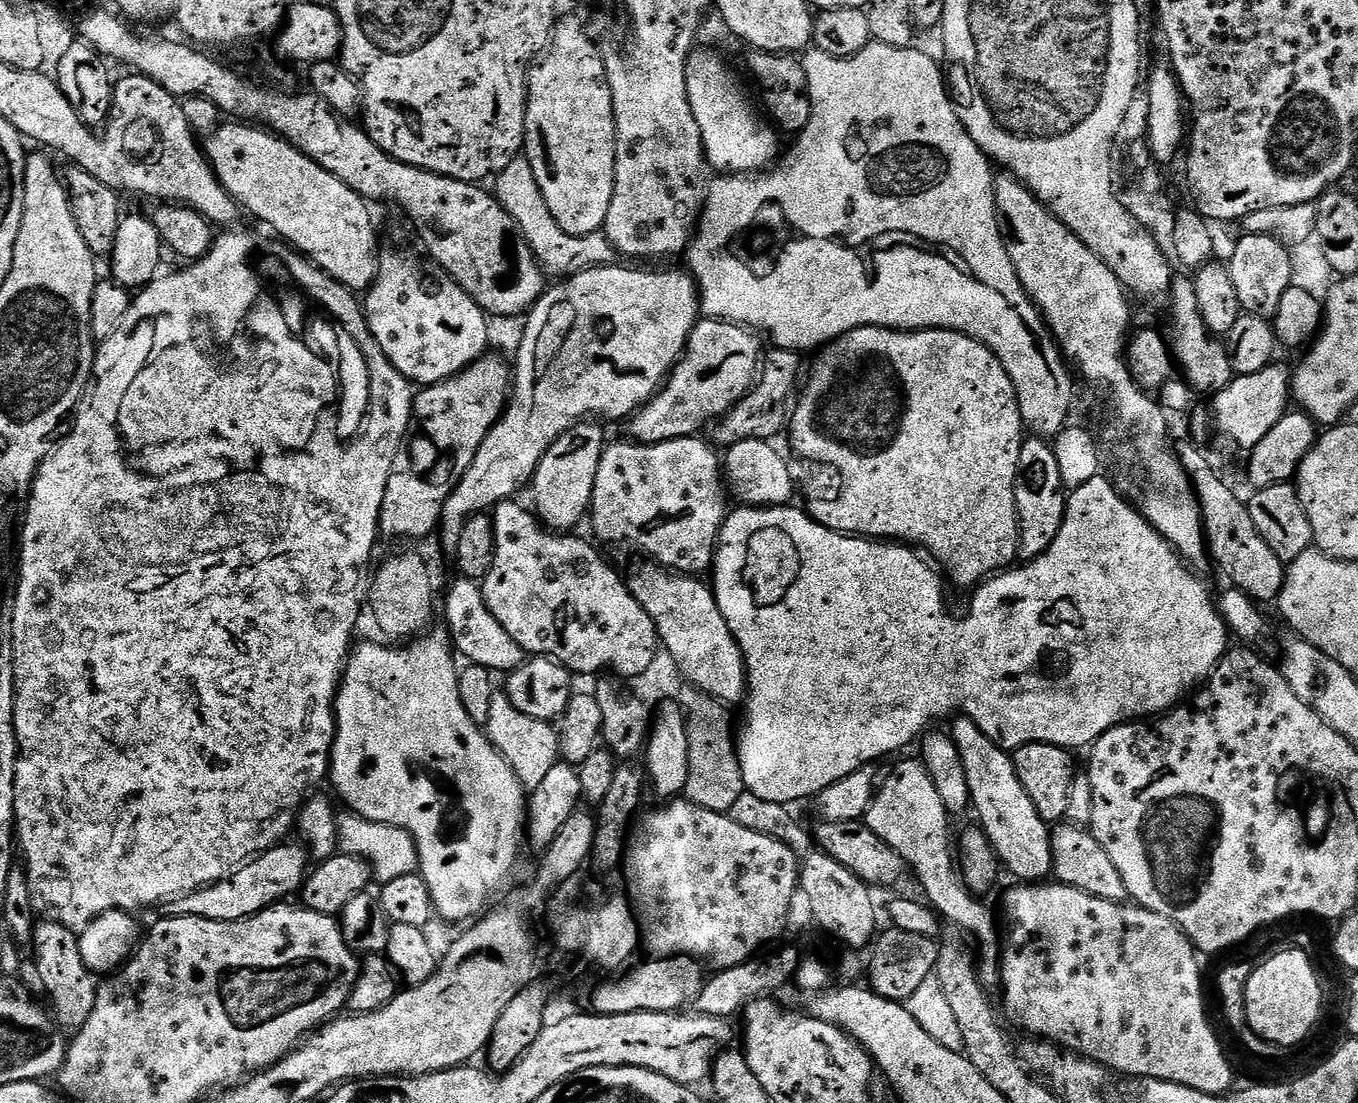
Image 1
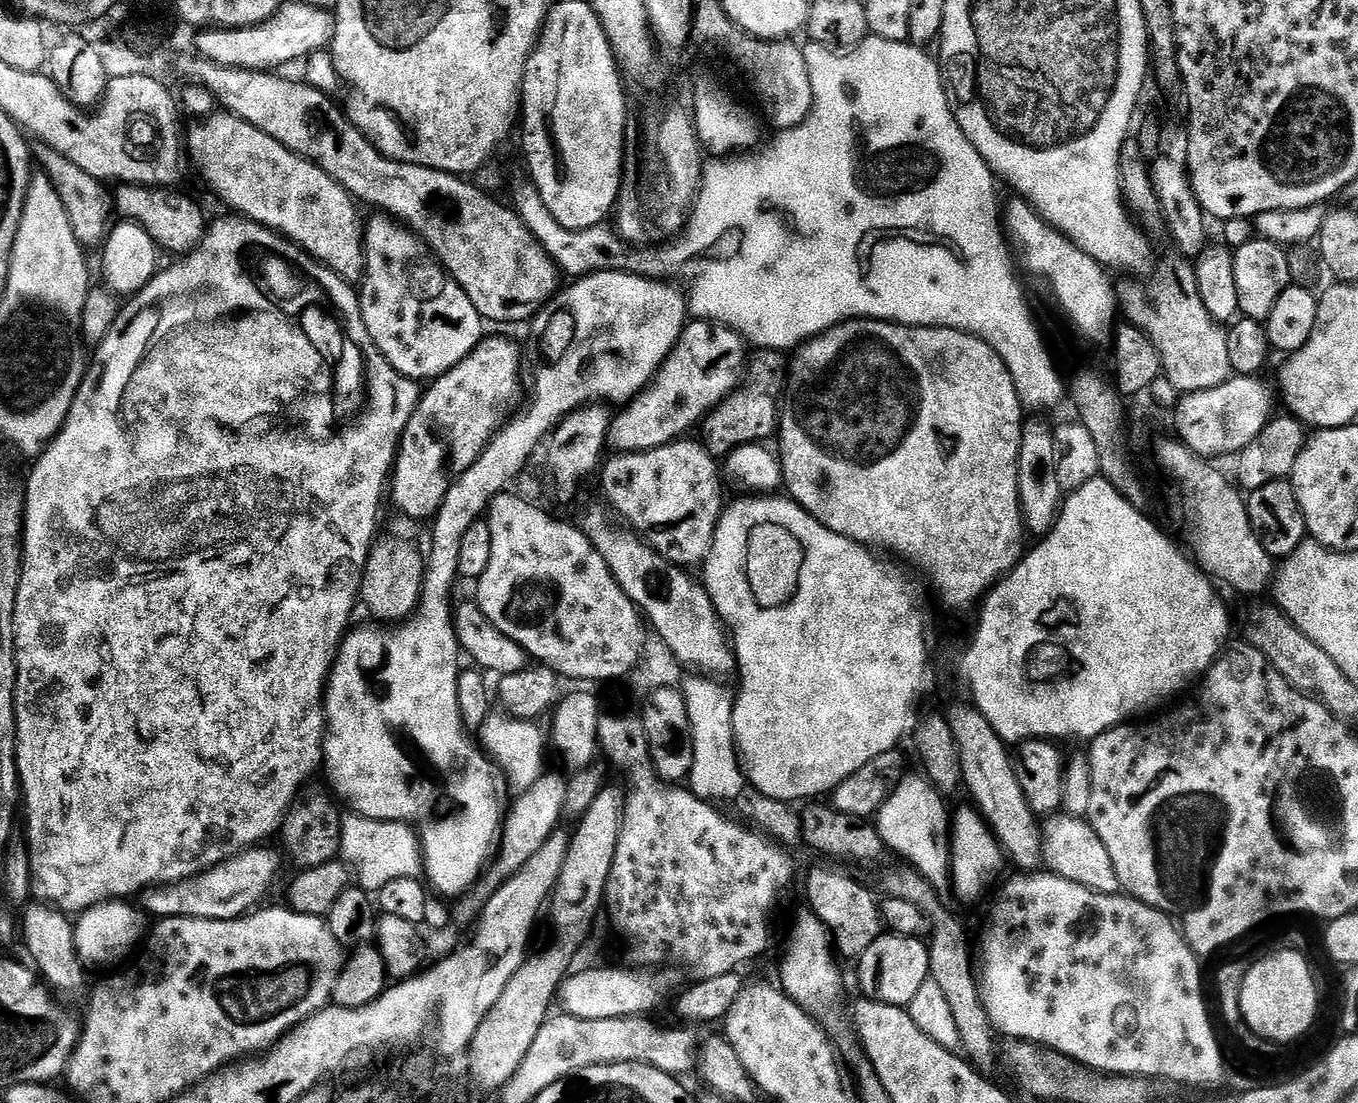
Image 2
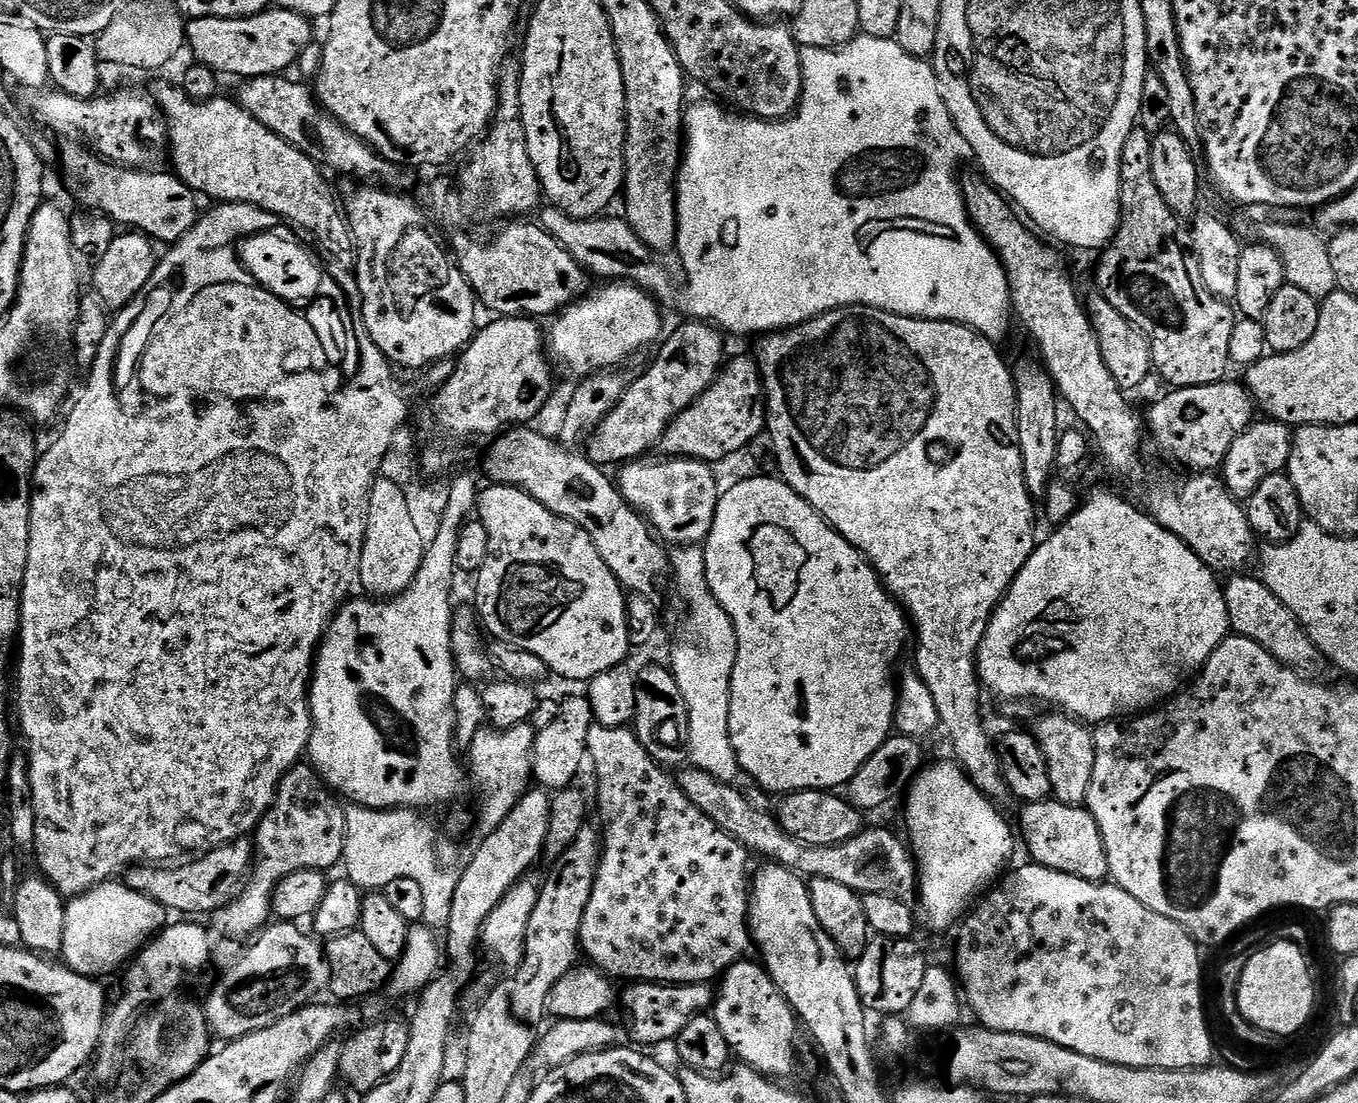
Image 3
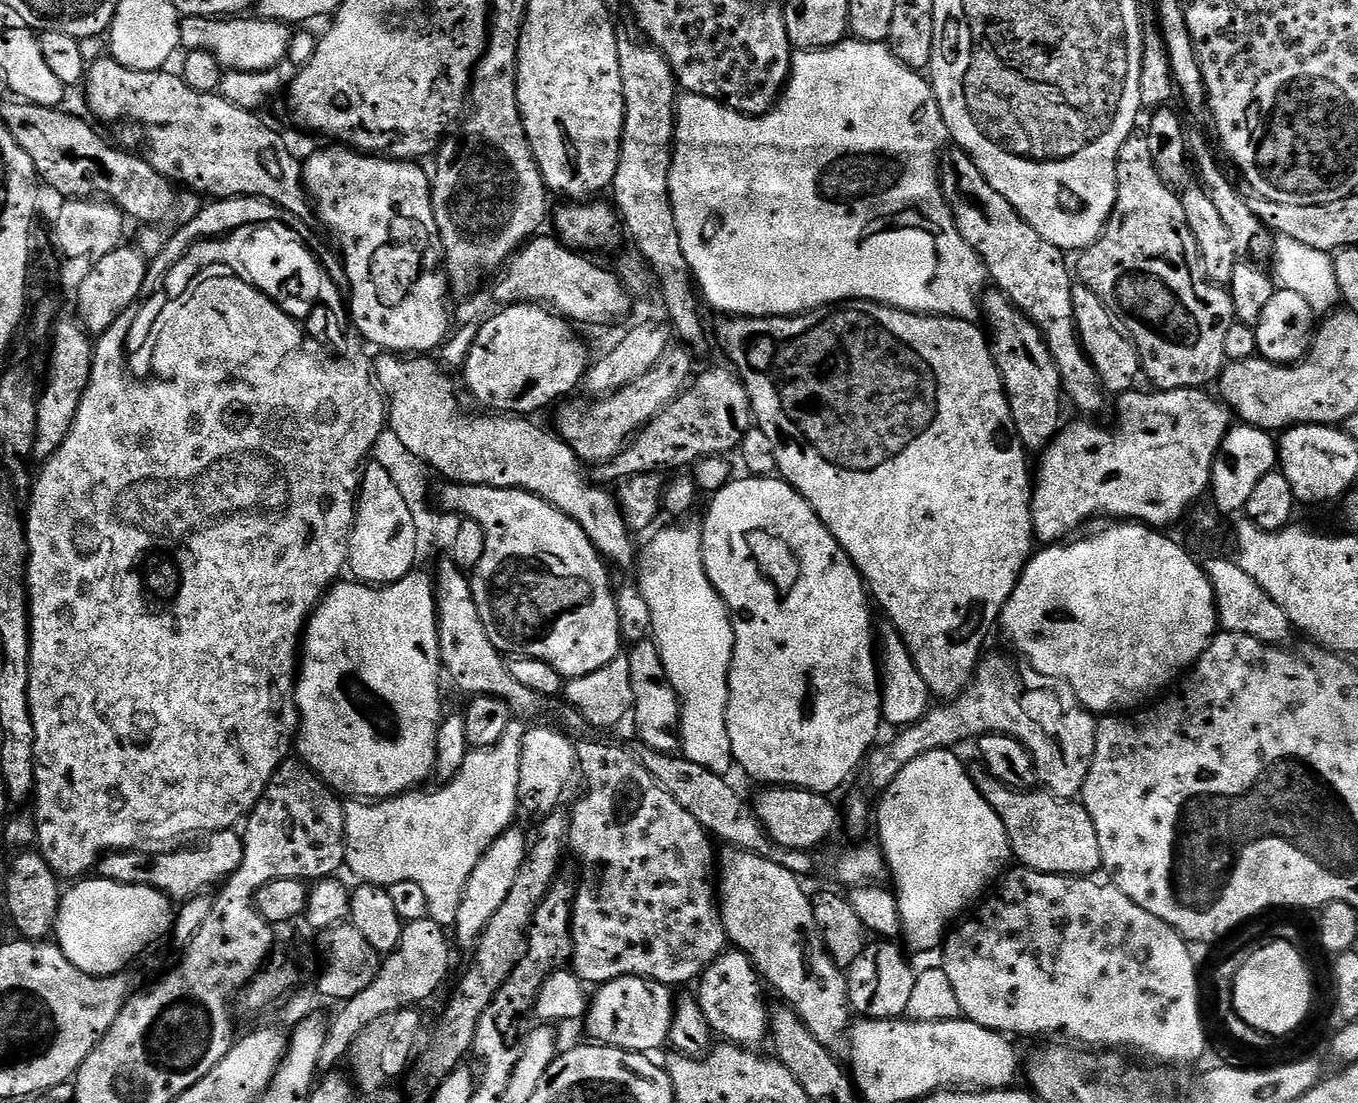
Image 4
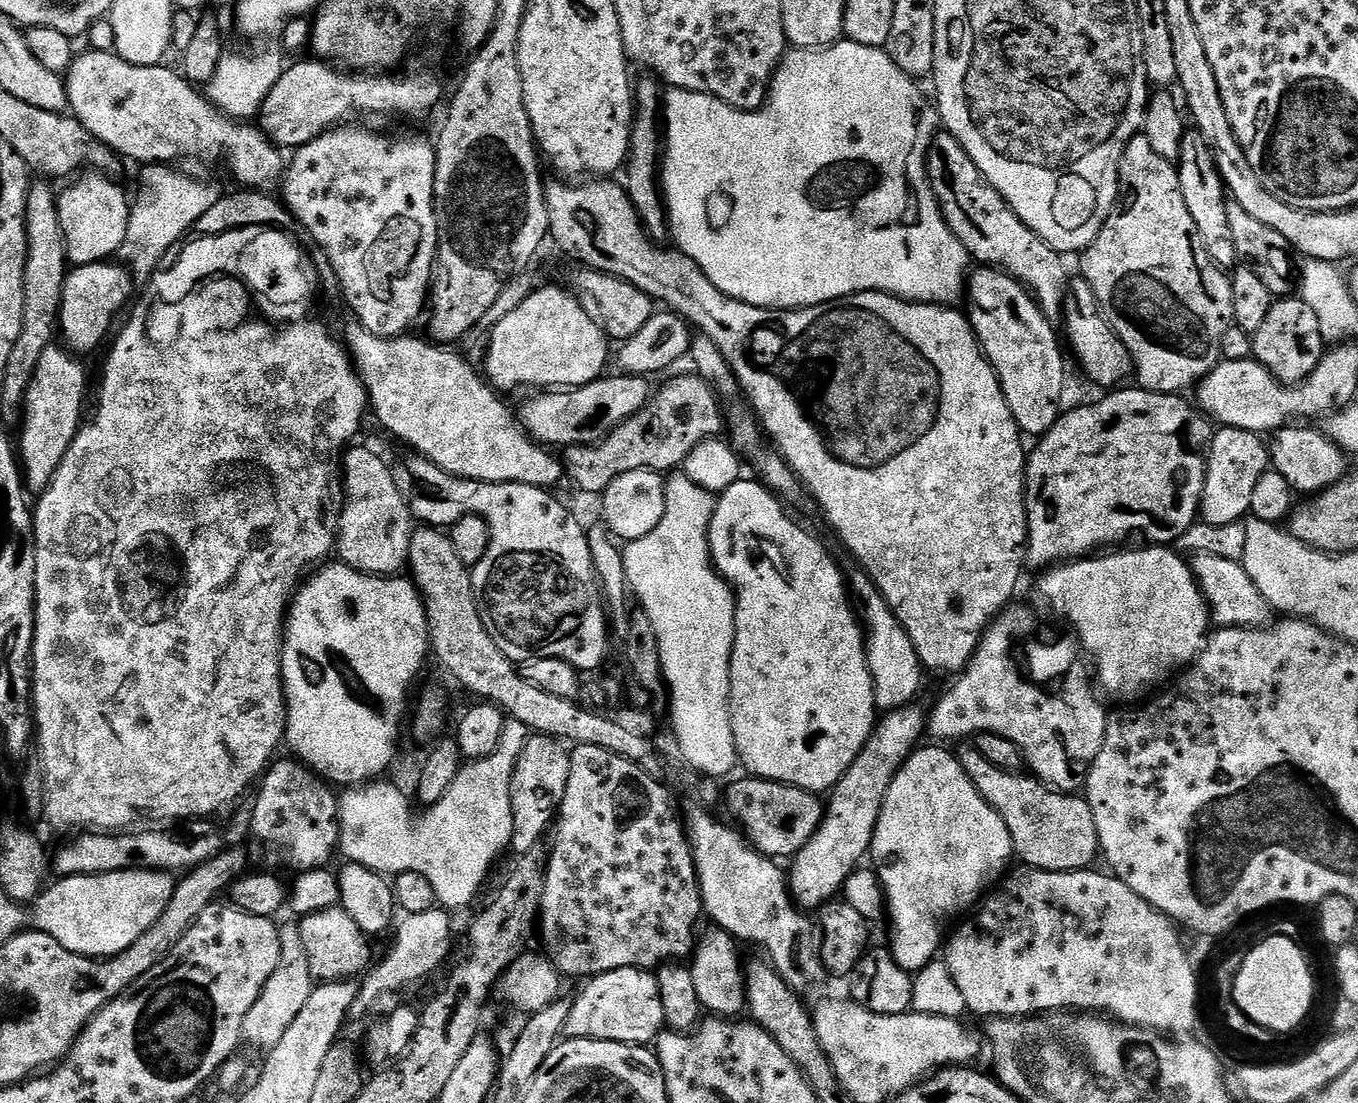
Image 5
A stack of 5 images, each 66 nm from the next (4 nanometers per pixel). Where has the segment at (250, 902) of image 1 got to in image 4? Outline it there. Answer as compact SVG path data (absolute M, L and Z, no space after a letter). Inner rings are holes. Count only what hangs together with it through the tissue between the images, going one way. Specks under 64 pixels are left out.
M227 828L221 832L210 832L203 837L201 844L181 852L164 852L151 860L141 850L113 852L105 855L98 865L98 872L105 880L123 884L146 884L172 897L173 901L183 902L201 895L211 884L219 885L238 870L244 857L244 842L239 831Z

